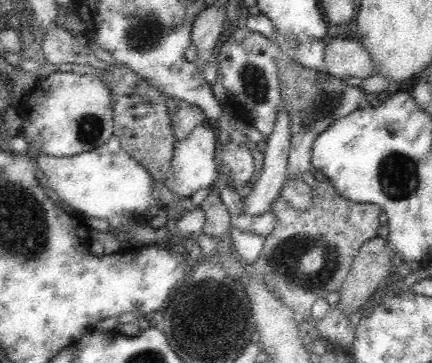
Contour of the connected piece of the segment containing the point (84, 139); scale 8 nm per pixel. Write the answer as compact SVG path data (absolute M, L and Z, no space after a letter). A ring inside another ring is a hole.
M56 71L40 77L35 87L18 104L17 110L23 118L21 134L34 151L48 156L74 156L102 146L113 135L112 101L108 85L100 75Z

